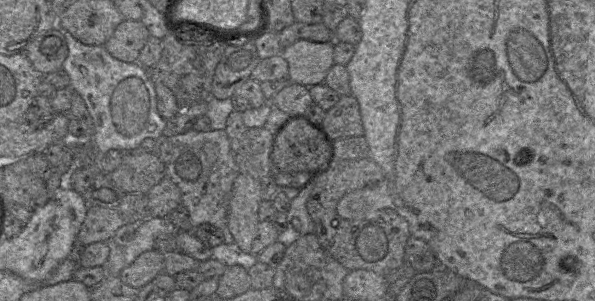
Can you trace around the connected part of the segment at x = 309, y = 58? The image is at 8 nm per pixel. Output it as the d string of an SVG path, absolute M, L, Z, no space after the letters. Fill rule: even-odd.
M298 39L282 48L281 55L288 63L288 79L307 87L321 84L335 64L334 42L313 42Z

